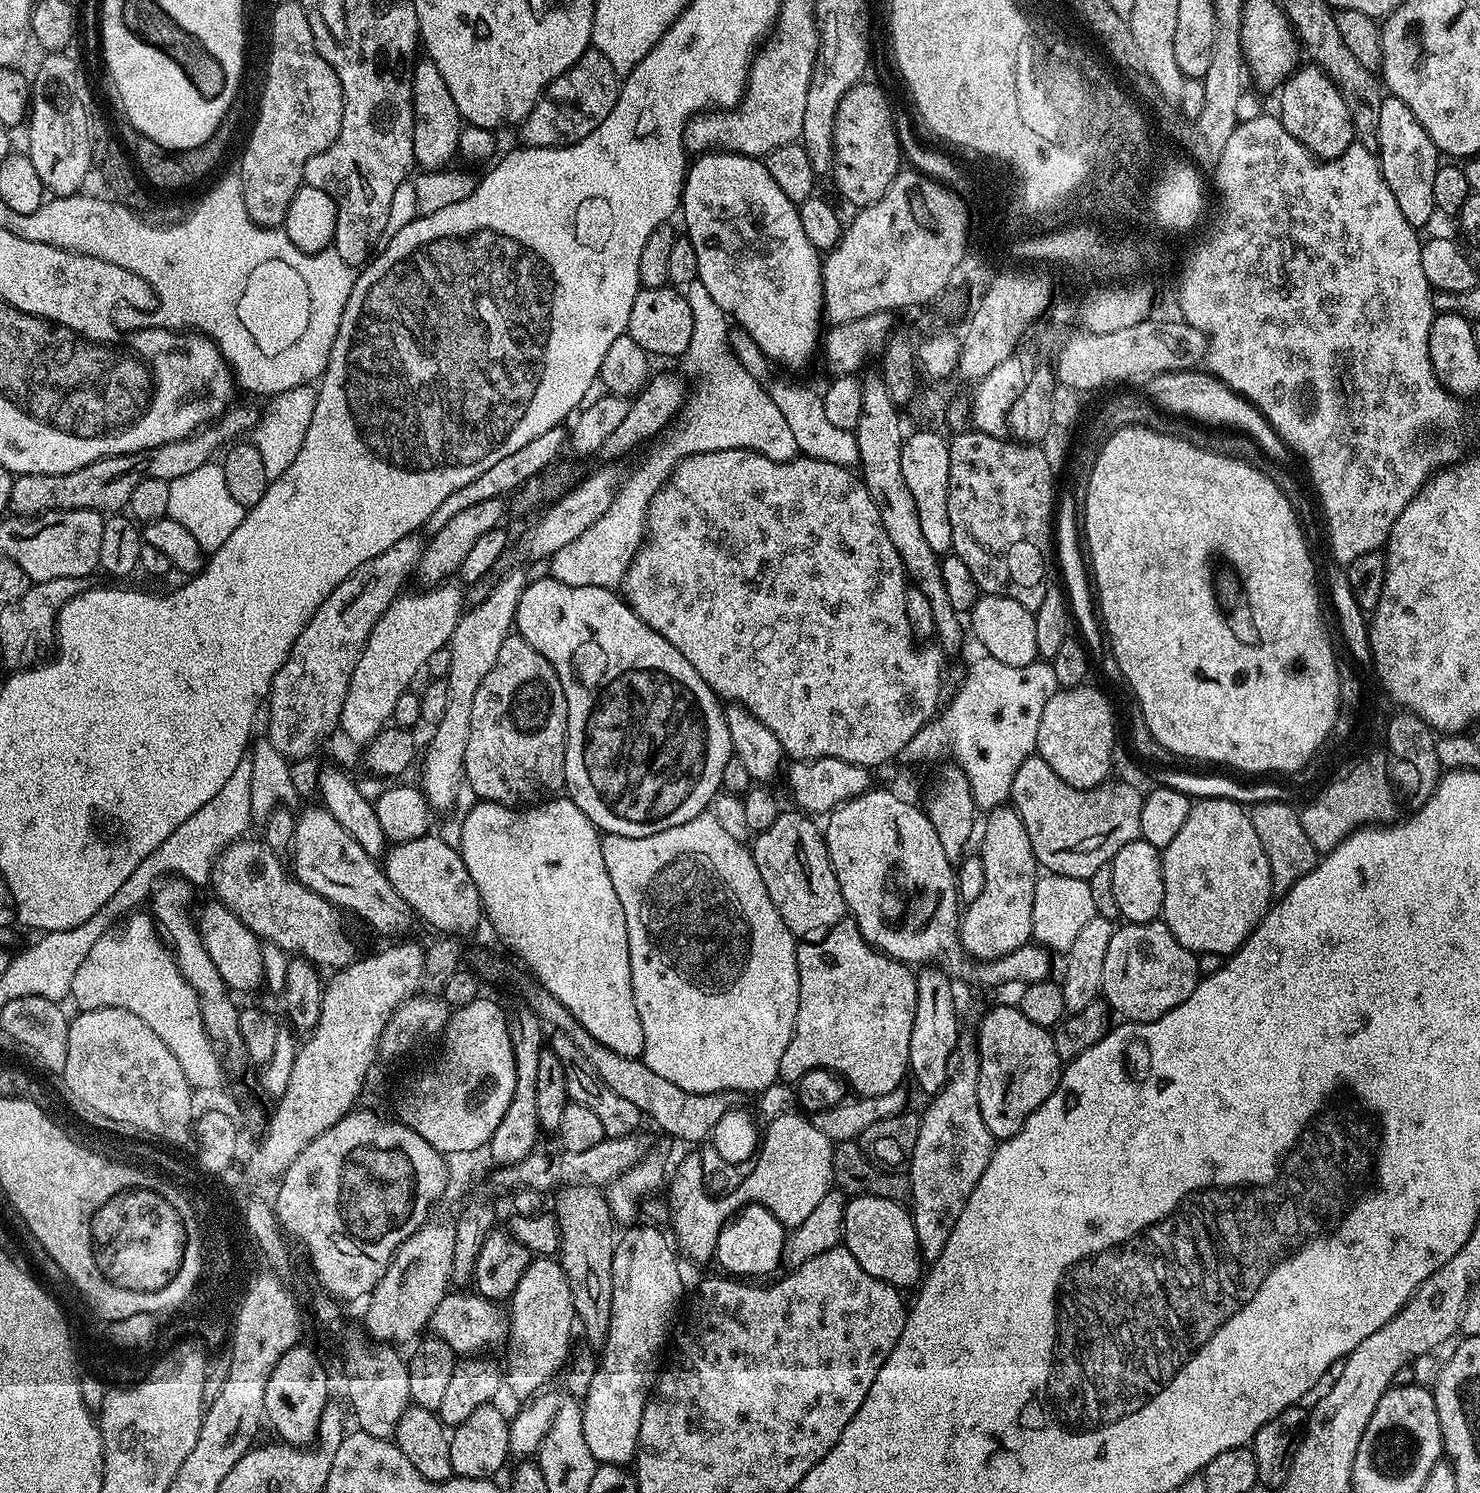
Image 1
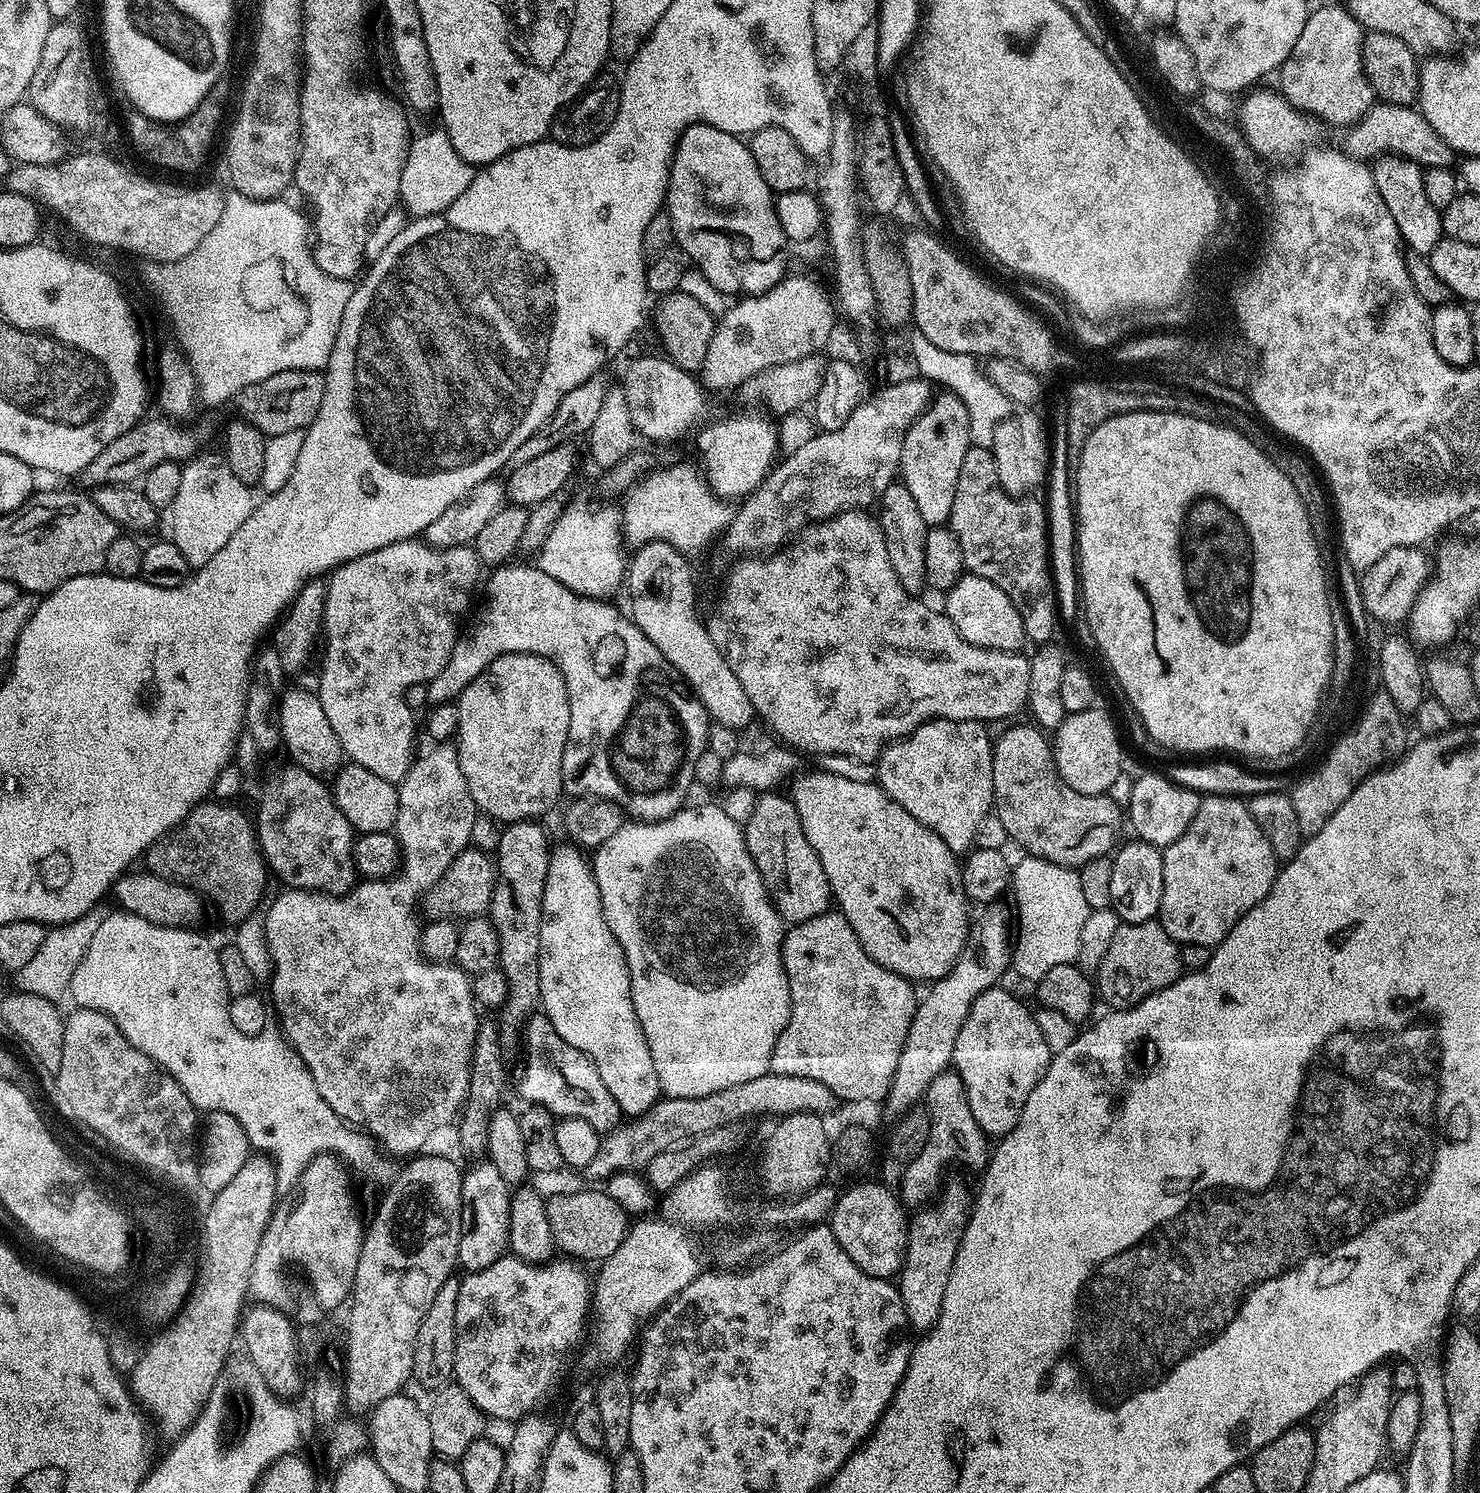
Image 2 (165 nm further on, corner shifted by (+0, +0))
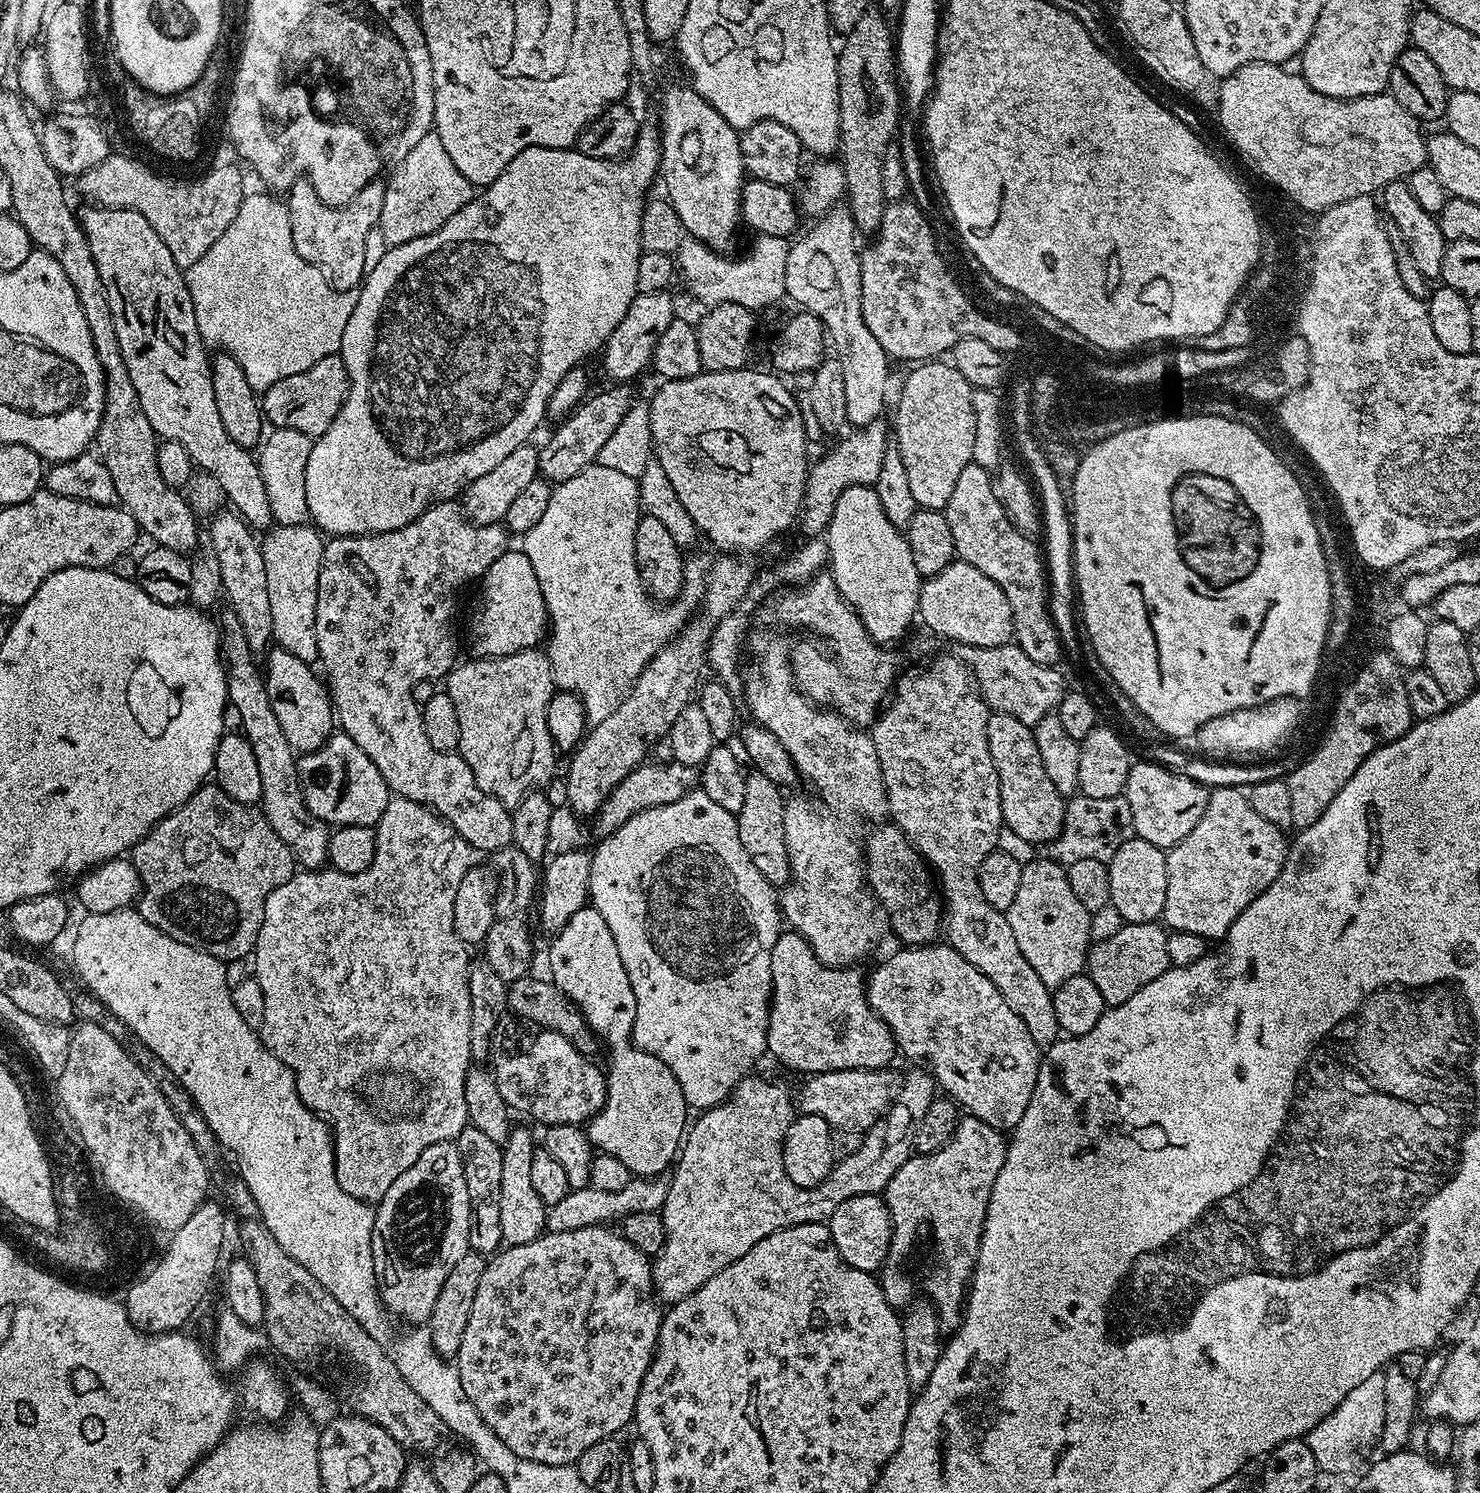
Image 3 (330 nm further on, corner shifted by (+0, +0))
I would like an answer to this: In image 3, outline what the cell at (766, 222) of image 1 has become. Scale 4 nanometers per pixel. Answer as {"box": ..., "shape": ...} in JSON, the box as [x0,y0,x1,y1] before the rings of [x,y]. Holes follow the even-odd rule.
{"box":[660,83,746,254],"shape":[[[687,83],[672,84],[660,100],[660,171],[669,204],[678,210],[682,226],[689,237],[700,240],[719,254],[731,253],[736,244],[736,231],[742,228],[740,195],[746,183],[746,173],[740,149],[740,132],[730,126],[706,98],[695,92]]]}

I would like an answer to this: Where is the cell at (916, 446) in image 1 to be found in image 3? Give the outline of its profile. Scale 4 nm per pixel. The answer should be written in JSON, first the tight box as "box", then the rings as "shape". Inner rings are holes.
{"box":[894,358,974,510],"shape":[[[933,358],[913,368],[916,369],[905,378],[896,400],[894,442],[906,465],[914,502],[920,508],[943,510],[962,470],[973,463],[974,389],[953,364],[943,359]]]}

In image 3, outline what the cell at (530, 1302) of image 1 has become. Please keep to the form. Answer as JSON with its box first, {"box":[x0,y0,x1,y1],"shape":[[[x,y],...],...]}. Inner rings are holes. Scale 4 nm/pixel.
{"box":[498,1127,546,1245],"shape":[[[513,1127],[502,1143],[502,1186],[498,1194],[498,1222],[502,1222],[502,1241],[505,1245],[534,1242],[545,1231],[546,1206],[530,1183],[530,1162],[537,1149],[528,1128]]]}

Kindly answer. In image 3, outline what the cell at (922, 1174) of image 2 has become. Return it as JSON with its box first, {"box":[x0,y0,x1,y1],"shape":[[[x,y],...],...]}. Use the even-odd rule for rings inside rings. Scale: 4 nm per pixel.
{"box":[878,1114,1008,1334],"shape":[[[964,1114],[957,1119],[954,1134],[946,1146],[937,1152],[914,1154],[905,1162],[902,1170],[890,1178],[888,1187],[882,1193],[892,1223],[890,1250],[880,1267],[878,1279],[886,1294],[886,1302],[890,1302],[892,1308],[907,1309],[914,1299],[913,1284],[920,1291],[917,1293],[932,1301],[945,1333],[951,1334],[960,1327],[968,1289],[972,1283],[972,1272],[976,1269],[986,1210],[990,1206],[990,1194],[994,1190],[994,1178],[998,1178],[998,1170],[1002,1170],[1002,1162],[1006,1162],[1007,1153],[1008,1140],[1001,1129],[986,1126],[986,1122],[976,1116]]]}

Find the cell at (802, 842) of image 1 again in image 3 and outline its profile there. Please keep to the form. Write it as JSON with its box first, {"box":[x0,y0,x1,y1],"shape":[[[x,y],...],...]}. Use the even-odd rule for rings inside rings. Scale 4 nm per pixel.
{"box":[736,771,791,888],"shape":[[[751,771],[746,780],[745,801],[742,804],[742,810],[736,814],[738,824],[739,838],[742,846],[750,855],[751,861],[758,871],[775,888],[783,887],[791,879],[789,874],[789,856],[786,854],[785,842],[785,797],[782,798],[781,787],[772,782],[770,778],[758,771]]]}

